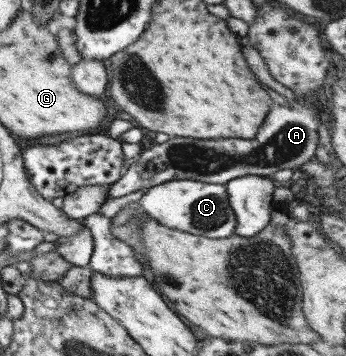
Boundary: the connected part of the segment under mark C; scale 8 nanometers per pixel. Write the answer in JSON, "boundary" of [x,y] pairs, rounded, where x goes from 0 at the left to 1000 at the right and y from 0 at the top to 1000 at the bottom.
{"boundary":[[[529,500],[428,525],[399,562],[399,576],[431,610],[494,643],[610,671],[645,671],[671,663],[685,632],[662,556],[653,520]]]}

